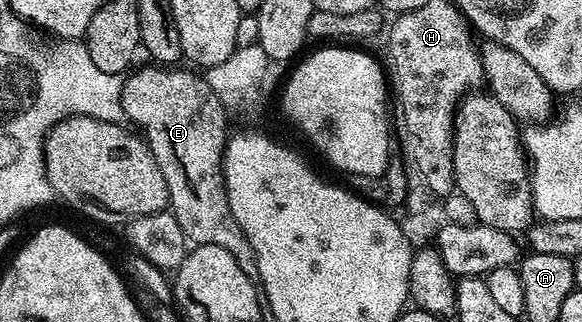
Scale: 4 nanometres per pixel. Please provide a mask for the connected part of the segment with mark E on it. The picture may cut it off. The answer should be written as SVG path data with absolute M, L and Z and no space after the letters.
M181 66L149 67L153 68L138 67L124 77L121 111L126 121L134 120L138 124L136 127L143 133L151 154L155 154L155 162L159 162L159 170L163 170L174 218L183 226L186 240L194 245L223 246L223 250L239 262L247 278L259 281L255 250L251 250L247 234L239 230L239 222L235 222L235 214L231 214L225 189L226 105L205 81L204 75L196 71L184 72Z

